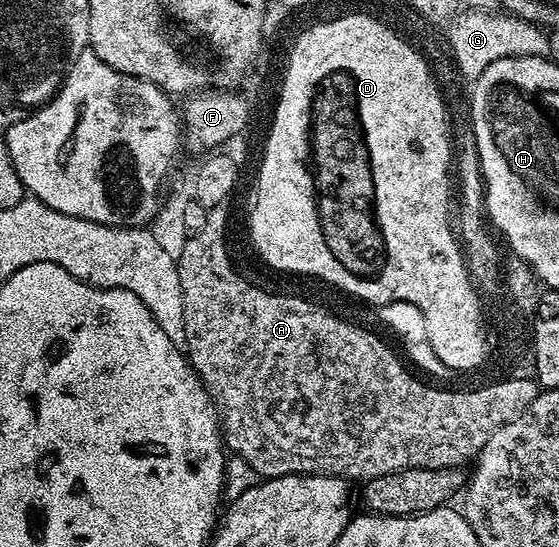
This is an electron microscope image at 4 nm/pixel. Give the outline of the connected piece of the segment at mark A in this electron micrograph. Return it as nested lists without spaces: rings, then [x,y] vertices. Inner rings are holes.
[[[226,208],[207,210],[205,227],[201,231],[190,234],[183,245],[183,250],[177,253],[179,278],[181,279],[181,295],[183,296],[183,314],[185,315],[185,352],[191,368],[203,381],[207,394],[215,402],[215,408],[221,418],[221,432],[226,448],[234,456],[245,459],[249,467],[260,478],[284,477],[294,473],[320,473],[326,477],[345,477],[348,482],[362,483],[396,473],[402,469],[458,469],[474,462],[479,453],[489,443],[493,431],[497,431],[505,423],[517,419],[517,415],[524,413],[537,399],[540,387],[539,382],[530,376],[523,375],[519,379],[497,381],[488,385],[475,387],[472,393],[462,393],[459,387],[443,387],[447,389],[434,389],[431,385],[422,385],[405,366],[399,362],[399,357],[378,337],[351,321],[342,321],[331,313],[326,313],[319,305],[311,301],[302,301],[299,297],[282,297],[279,293],[262,293],[255,285],[250,285],[243,277],[238,277],[231,270],[227,262],[227,245],[223,236],[227,233]]]

